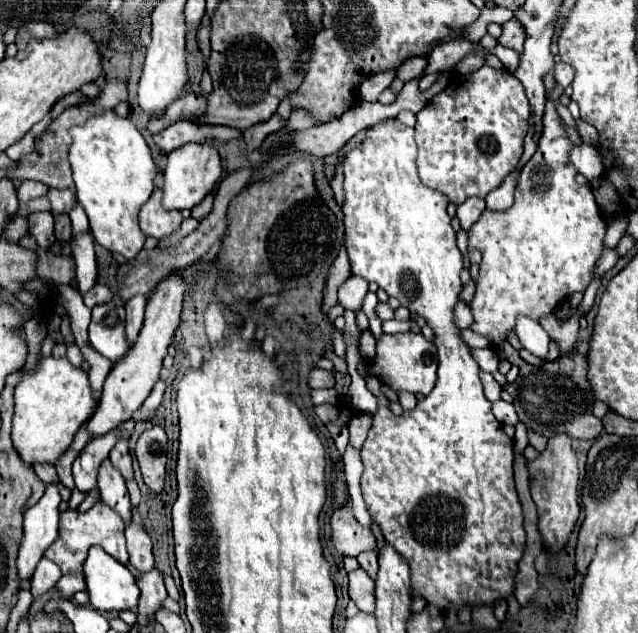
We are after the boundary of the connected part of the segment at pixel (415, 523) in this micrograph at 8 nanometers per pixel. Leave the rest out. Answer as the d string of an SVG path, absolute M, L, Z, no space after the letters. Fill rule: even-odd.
M386 119L374 127L368 129L366 139L360 143L358 149L352 149L346 153L344 159L344 191L346 191L346 201L344 201L344 225L346 225L346 249L348 249L348 257L350 257L350 265L352 265L352 273L364 277L366 281L376 281L390 297L396 297L400 301L400 305L408 307L410 311L418 313L420 317L426 317L428 325L436 331L436 347L438 347L438 381L434 385L434 389L430 391L428 397L424 397L422 401L418 401L416 409L412 411L404 411L400 417L396 417L390 407L389 400L382 394L379 379L376 377L366 377L366 386L369 391L378 399L378 409L374 413L374 423L372 429L368 431L368 437L362 445L362 463L364 463L364 473L360 477L360 489L362 489L362 497L366 503L368 513L372 515L372 521L380 527L386 543L390 543L410 565L410 585L412 585L412 597L424 597L430 605L448 611L448 609L456 609L460 611L464 605L470 607L480 607L480 605L490 605L494 607L500 599L508 599L510 593L514 591L514 577L518 571L518 561L524 553L524 527L522 527L522 507L518 501L518 493L514 487L514 475L512 475L512 461L514 461L514 453L512 453L512 439L502 431L502 423L496 421L496 417L492 415L490 409L490 401L484 397L482 391L482 383L478 377L478 363L472 359L470 355L470 347L458 337L458 327L452 321L452 311L454 305L458 303L458 293L462 291L462 281L460 281L460 271L462 271L462 255L456 247L456 233L450 227L450 215L446 213L448 207L448 197L444 197L442 193L428 189L420 183L418 171L416 171L416 141L414 141L414 129L406 127L404 123L400 123L398 119Z

